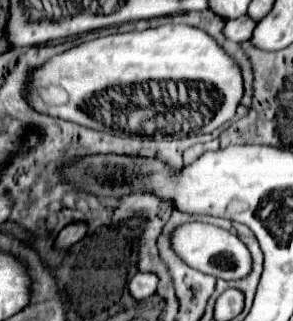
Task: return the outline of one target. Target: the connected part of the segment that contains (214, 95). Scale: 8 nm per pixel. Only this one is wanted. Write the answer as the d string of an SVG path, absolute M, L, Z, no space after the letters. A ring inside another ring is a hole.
M161 25L157 29L117 33L93 41L83 41L59 55L53 55L41 67L29 71L25 93L27 103L37 113L65 119L81 127L105 131L117 137L161 141L213 133L225 121L233 119L235 107L243 97L243 79L233 59L205 31L189 25ZM183 83L187 89L191 85L197 87L197 101L191 99L189 93L185 93L183 99Z

